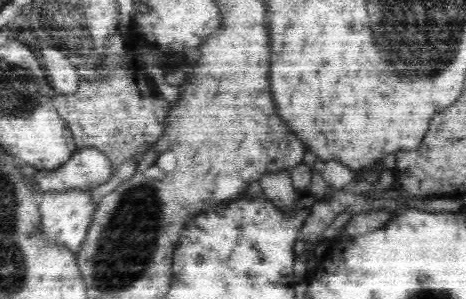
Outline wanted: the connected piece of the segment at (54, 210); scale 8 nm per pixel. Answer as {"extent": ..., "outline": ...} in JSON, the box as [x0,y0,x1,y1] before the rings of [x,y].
{"extent":[39,189,95,253],"outline":[[[67,189],[43,194],[39,209],[47,221],[47,233],[59,233],[71,251],[78,253],[92,223],[95,205],[91,201],[92,189]]]}

